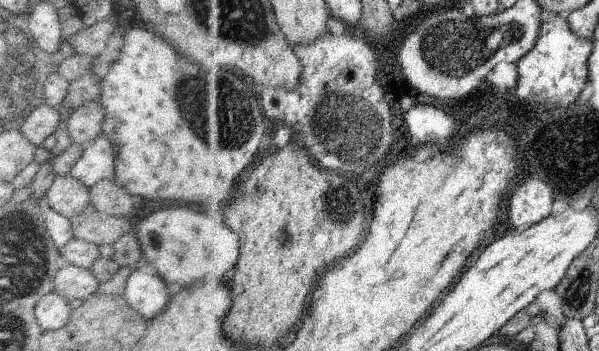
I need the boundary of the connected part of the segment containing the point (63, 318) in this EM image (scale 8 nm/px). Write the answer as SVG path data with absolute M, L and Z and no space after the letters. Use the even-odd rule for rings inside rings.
M54 290L41 297L41 302L35 306L35 318L43 331L63 328L69 322L72 310L68 302Z

